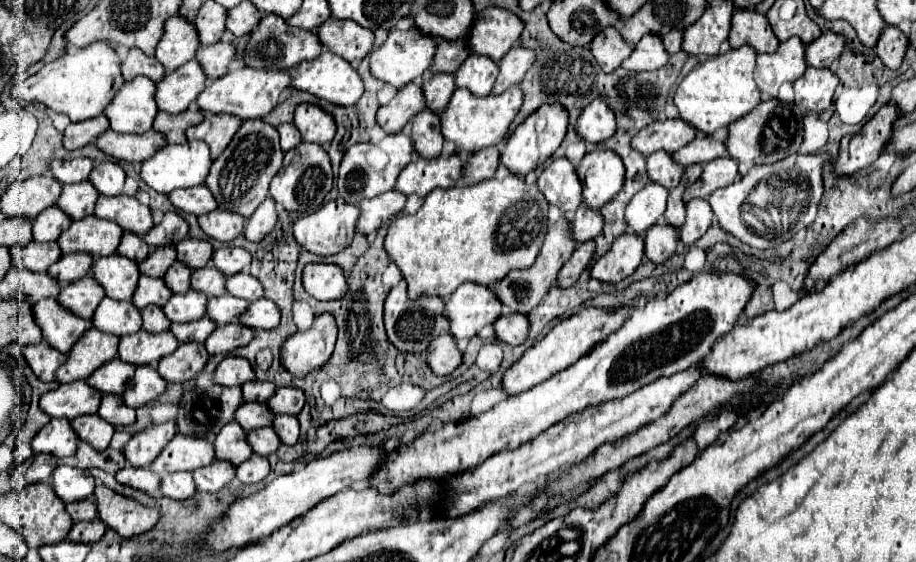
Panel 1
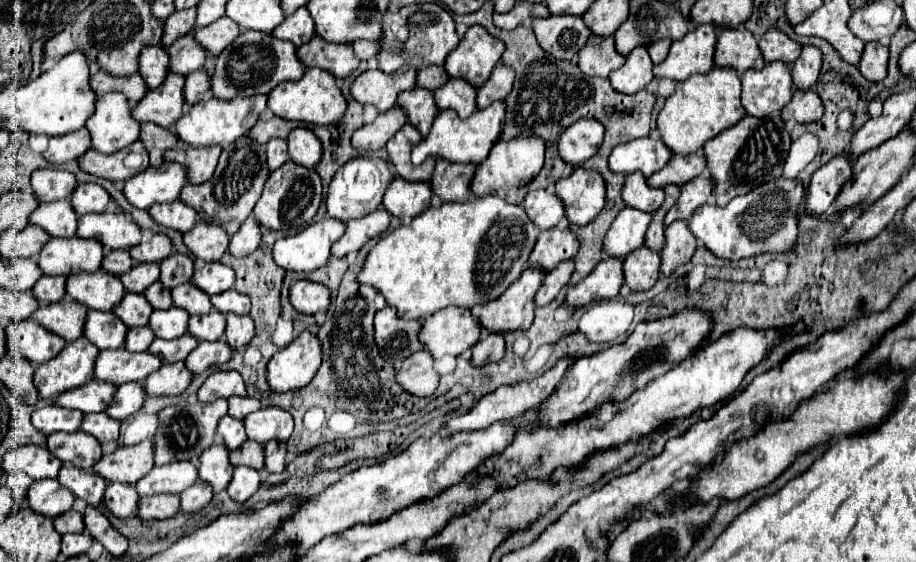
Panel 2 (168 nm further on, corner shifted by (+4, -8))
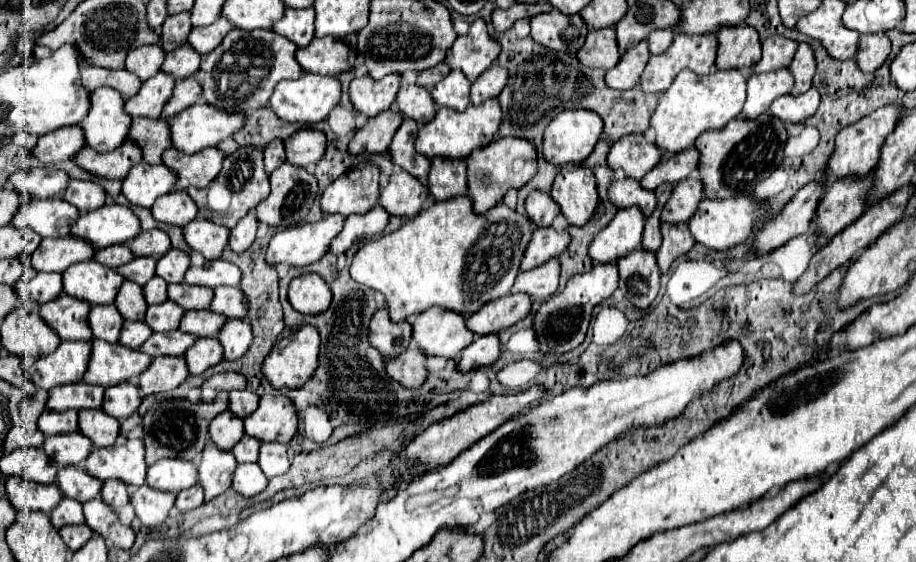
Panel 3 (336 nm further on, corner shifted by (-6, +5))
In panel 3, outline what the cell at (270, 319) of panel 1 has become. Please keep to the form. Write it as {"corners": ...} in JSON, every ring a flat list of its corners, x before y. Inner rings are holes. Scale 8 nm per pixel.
{"corners":[[229,319,217,339,223,343,225,359,237,359,251,347,253,329,247,319]]}

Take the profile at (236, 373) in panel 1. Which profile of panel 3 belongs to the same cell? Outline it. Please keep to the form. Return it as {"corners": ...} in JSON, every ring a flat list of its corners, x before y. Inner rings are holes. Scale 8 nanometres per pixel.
{"corners":[[215,373,213,377,209,377,203,385,201,385,201,399,203,401,213,401,217,397,217,393,221,391,233,391,233,389,245,389,247,379,241,373]]}

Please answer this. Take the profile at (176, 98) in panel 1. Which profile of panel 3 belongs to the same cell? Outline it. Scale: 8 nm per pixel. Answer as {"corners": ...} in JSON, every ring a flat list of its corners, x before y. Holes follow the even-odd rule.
{"corners":[[161,71,155,77,147,79,135,97,127,99,125,109,127,113,131,113,131,117,159,119,163,113,163,107,173,95,173,89,175,89,175,77]]}

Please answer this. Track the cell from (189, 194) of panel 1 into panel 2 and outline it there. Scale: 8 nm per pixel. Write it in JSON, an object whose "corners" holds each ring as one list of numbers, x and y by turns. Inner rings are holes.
{"corners":[[181,200,151,206,149,214,157,224,161,224,165,228,173,228,173,230,177,230,181,234,189,232,195,226,195,222,199,220,197,212,193,208,189,208,189,206,185,206]]}

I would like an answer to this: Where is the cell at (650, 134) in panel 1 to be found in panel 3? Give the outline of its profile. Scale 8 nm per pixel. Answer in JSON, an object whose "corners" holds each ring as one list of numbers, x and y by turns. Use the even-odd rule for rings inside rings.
{"corners":[[631,133,615,141,613,149,607,155,607,163,611,169,621,169,625,175,641,179,647,171,651,171,663,157,663,151,645,139,643,133]]}

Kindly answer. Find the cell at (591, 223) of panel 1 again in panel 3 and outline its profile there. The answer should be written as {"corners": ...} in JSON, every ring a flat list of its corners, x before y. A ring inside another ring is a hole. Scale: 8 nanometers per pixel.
{"corners":[[539,227,533,233,533,239,527,247,527,253,523,257,521,271,535,269,549,261,551,257,559,257,567,245,571,243,571,235,567,231,555,231,553,227]]}

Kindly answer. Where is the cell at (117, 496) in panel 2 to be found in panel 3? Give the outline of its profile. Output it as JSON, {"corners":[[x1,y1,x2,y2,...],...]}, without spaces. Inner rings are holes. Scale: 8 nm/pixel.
{"corners":[[107,479,103,483,101,495,103,495,103,501,107,505,111,505,115,511,129,503,129,487,119,479]]}

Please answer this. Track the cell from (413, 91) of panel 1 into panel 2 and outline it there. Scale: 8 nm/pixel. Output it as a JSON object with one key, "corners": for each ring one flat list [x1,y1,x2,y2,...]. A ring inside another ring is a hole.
{"corners":[[399,106,379,114,375,118,375,122,361,126,353,138,351,138,351,146,355,150,379,150,387,144,387,140,407,122,405,114,401,112]]}

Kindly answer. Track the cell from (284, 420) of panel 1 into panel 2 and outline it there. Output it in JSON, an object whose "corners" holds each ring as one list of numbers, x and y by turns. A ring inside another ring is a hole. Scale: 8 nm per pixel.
{"corners":[[267,442,265,444,265,470,269,474,277,474,285,470,285,444]]}

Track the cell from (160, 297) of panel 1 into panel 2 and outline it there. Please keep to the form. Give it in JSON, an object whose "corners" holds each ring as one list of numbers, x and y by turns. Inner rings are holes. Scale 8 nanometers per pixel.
{"corners":[[125,294,123,300,111,310,127,328,135,328,135,326,145,326,149,322,151,316,151,306,149,302,143,298,143,294]]}

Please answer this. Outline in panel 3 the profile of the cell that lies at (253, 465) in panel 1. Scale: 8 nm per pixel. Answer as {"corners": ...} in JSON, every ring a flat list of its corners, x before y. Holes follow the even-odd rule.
{"corners":[[239,463,233,475,233,489,243,497,253,497,267,487,267,477,257,463]]}

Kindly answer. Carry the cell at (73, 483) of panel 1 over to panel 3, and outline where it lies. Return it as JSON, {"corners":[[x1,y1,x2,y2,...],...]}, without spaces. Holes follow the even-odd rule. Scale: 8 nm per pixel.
{"corners":[[18,476,7,477,5,493,11,505,17,511,25,511,25,513,27,511,49,513,63,499,63,493,55,483,41,485,35,481,25,481]]}

